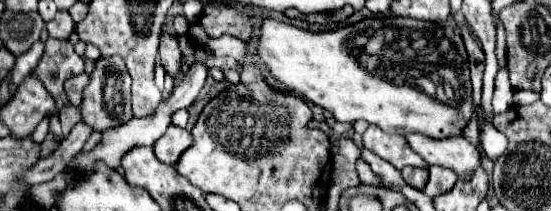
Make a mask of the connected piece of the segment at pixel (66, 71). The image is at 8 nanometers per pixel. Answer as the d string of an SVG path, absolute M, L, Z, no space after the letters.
M48 37L42 61L36 65L34 73L42 79L44 87L56 99L58 109L64 103L68 103L64 93L64 81L82 71L84 71L84 61L80 55L76 55L72 43L66 39L58 41L54 37Z

